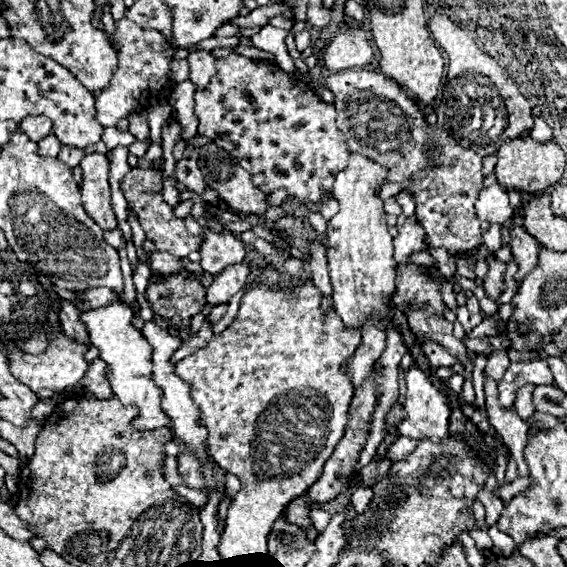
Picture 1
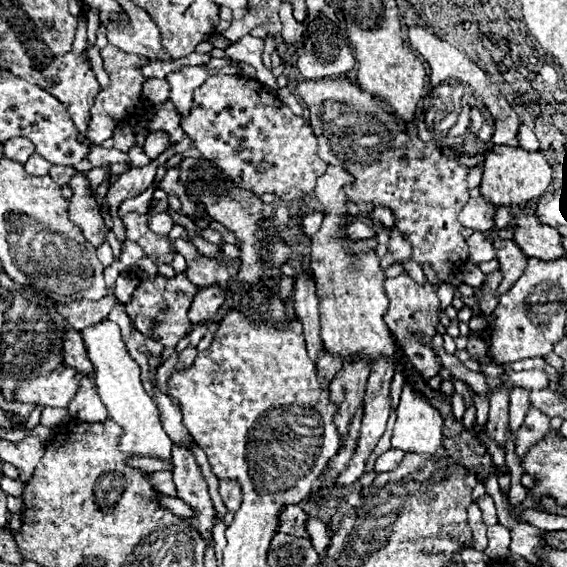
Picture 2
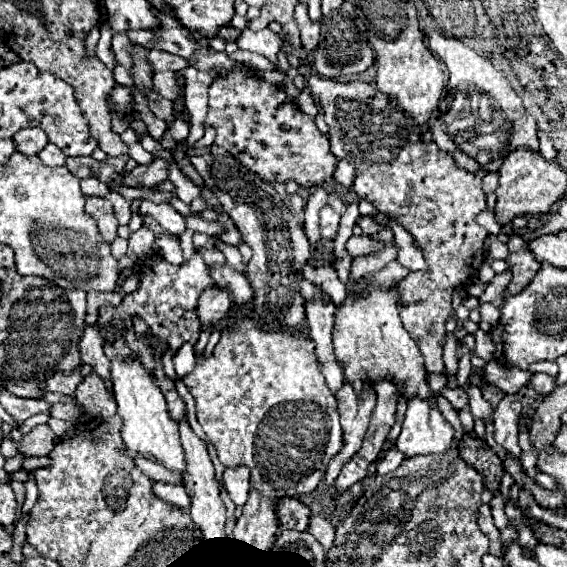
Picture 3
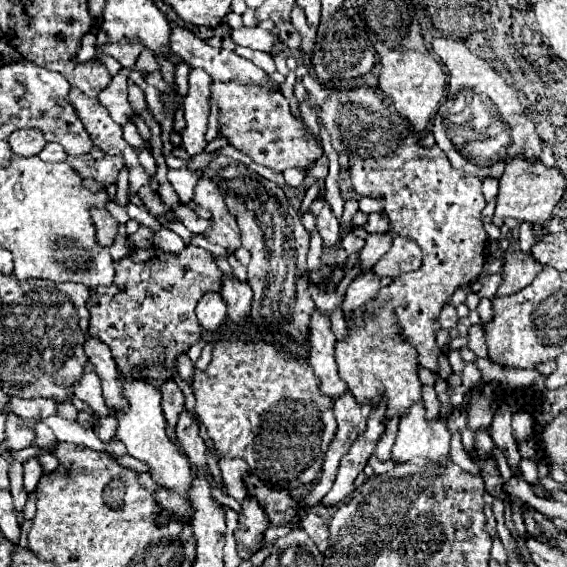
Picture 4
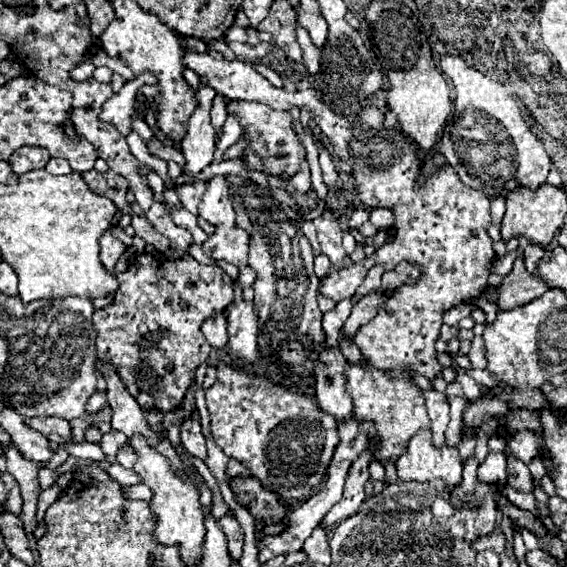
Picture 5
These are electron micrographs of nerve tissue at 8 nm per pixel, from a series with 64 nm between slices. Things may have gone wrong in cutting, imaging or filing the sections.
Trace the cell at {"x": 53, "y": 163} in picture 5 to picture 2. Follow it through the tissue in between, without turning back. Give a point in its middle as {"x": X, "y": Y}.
{"x": 37, "y": 166}

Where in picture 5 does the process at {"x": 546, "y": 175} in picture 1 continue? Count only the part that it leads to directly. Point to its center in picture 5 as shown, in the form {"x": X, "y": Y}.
{"x": 538, "y": 214}

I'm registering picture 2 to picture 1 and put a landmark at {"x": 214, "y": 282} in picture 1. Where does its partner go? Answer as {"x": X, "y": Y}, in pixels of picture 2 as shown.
{"x": 199, "y": 296}

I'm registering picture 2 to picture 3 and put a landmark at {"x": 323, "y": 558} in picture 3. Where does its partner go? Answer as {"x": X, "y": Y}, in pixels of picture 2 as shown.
{"x": 315, "y": 560}

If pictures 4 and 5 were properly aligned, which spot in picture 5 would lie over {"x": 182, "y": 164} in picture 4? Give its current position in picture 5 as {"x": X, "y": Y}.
{"x": 189, "y": 180}

